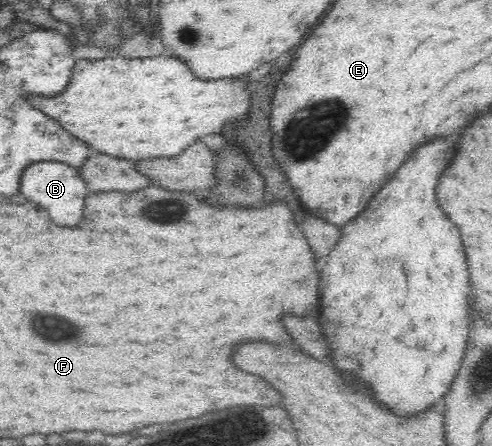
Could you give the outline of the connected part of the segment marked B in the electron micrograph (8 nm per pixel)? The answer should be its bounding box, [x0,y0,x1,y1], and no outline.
[19,162,88,228]

